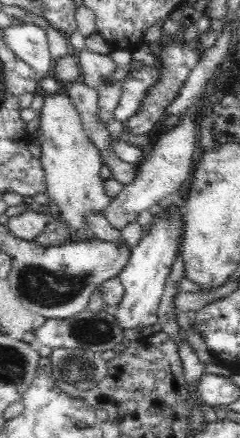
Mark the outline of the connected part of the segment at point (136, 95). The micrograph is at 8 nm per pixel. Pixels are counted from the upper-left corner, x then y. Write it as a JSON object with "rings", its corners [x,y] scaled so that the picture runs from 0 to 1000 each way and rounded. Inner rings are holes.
{"rings":[[[650,162],[583,167],[575,176],[517,176],[500,187],[500,226],[475,269],[521,281],[538,267],[550,267],[575,253],[608,203],[633,199],[642,189],[650,189]]]}

